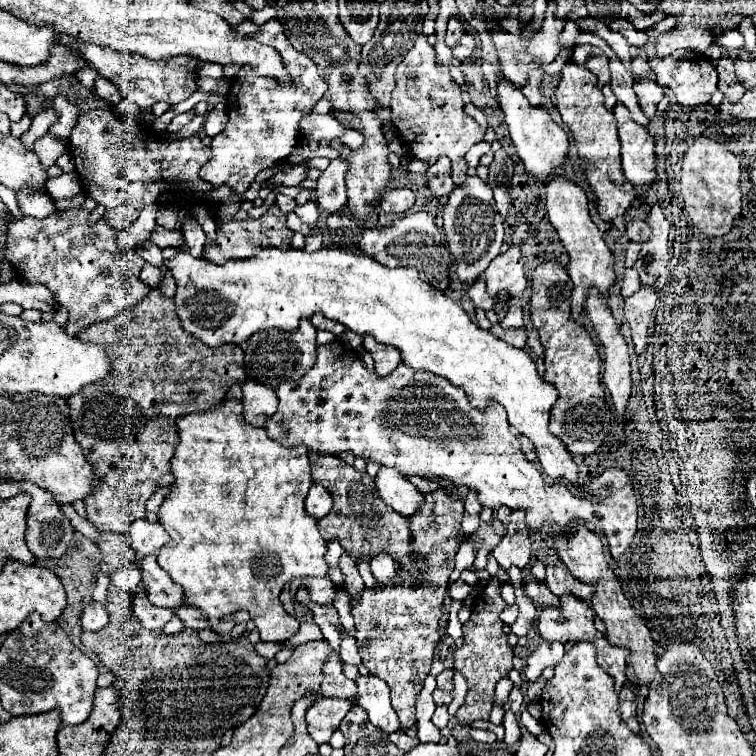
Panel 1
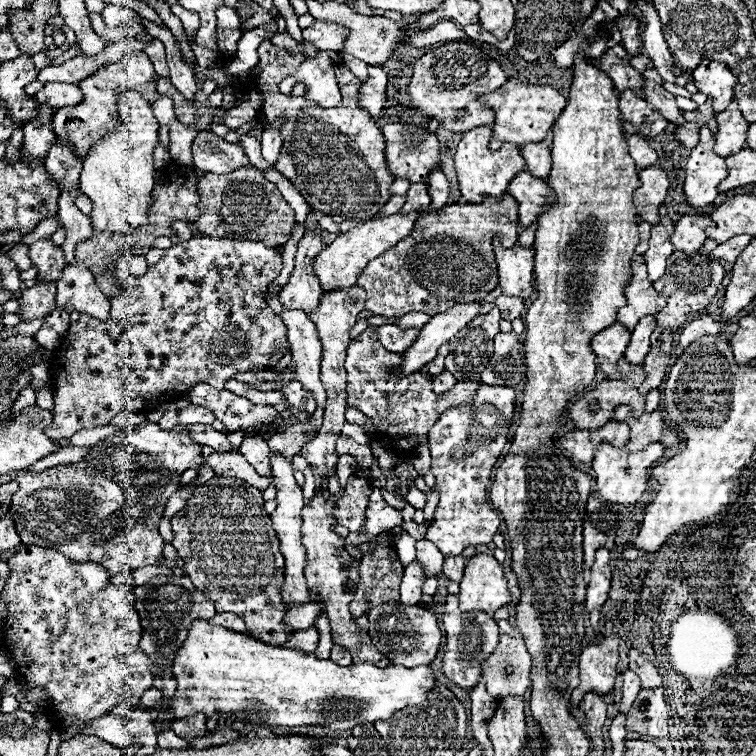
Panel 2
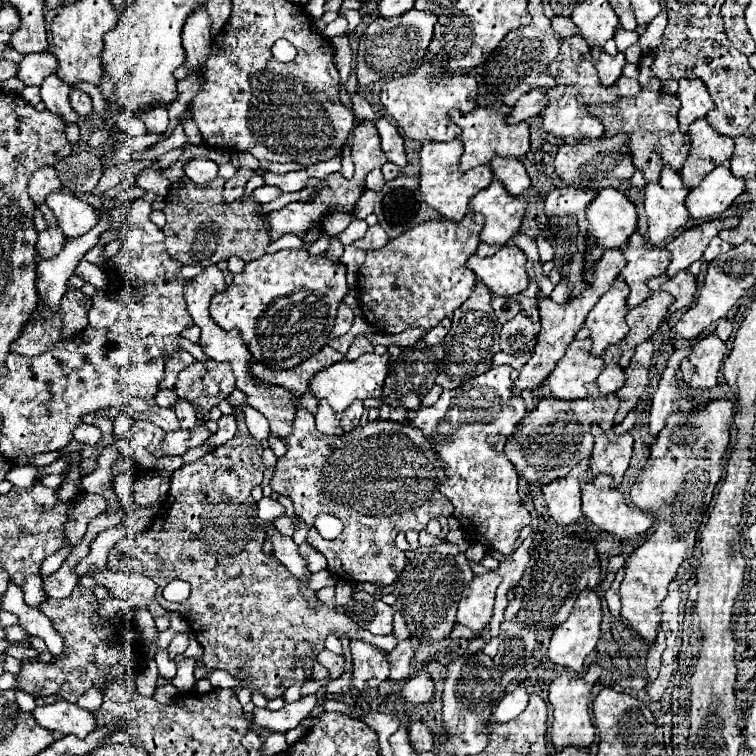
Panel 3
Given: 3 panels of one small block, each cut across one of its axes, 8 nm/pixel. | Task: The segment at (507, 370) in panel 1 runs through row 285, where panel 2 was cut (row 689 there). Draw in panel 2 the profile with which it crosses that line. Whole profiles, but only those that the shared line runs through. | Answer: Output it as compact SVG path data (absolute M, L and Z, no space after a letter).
M196 620L190 626L186 644L174 660L178 682L172 706L164 712L174 718L190 718L204 712L210 718L216 710L238 712L250 724L262 726L326 726L330 730L350 730L356 724L388 720L404 706L428 704L426 692L434 688L430 666L388 666L350 664L338 666L314 654L302 654L282 646L268 646L256 638Z

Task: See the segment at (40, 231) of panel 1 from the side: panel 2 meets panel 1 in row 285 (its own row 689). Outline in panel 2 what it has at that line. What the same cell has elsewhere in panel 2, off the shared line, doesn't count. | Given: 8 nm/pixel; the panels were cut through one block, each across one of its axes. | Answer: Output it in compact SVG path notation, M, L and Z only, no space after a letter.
M24 545L18 552L16 552L10 560L8 560L8 566L10 566L10 576L4 584L4 592L2 592L2 598L8 606L8 616L6 616L6 636L4 636L4 646L6 650L10 652L10 656L16 660L16 674L18 674L18 680L24 682L26 686L30 688L36 688L36 686L42 686L46 690L46 714L50 712L50 718L54 722L58 722L58 726L68 734L68 736L76 736L80 734L78 728L72 726L72 722L80 722L80 724L86 724L90 720L96 720L104 714L108 714L115 705L120 702L126 702L130 698L140 698L144 690L152 688L154 684L154 676L150 672L150 660L146 658L146 654L140 650L140 636L142 636L142 626L140 626L140 618L138 618L138 612L136 612L136 606L134 606L134 588L132 586L114 586L110 584L110 576L106 572L104 566L96 564L96 562L72 562L68 560L64 554L52 550L52 548L40 548L36 545Z

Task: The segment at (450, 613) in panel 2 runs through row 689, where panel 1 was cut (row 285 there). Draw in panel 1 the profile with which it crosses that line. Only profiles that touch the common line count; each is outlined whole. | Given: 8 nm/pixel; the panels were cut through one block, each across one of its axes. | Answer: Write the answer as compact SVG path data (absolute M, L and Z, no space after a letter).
M468 176L468 180L456 186L450 194L448 204L444 206L444 232L450 246L450 252L456 260L456 276L464 286L474 284L492 258L500 254L504 242L504 224L502 216L496 210L496 200L492 188L482 182L478 176Z

